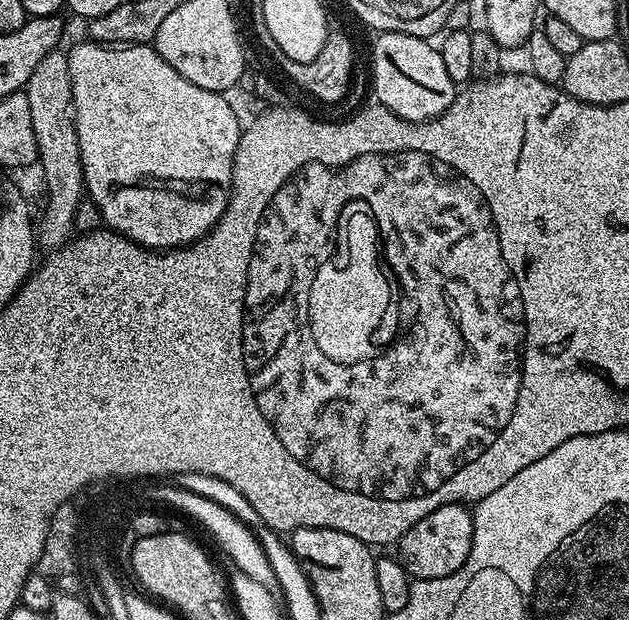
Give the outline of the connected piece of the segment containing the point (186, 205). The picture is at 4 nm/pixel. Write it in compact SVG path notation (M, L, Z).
M83 39L80 45L69 50L71 76L74 82L74 96L81 99L76 104L76 129L80 145L80 159L83 164L83 184L90 204L99 211L102 224L114 229L133 243L142 245L144 249L166 251L182 249L200 241L206 233L221 219L227 210L227 200L231 191L231 164L237 151L241 124L235 109L226 100L224 94L205 91L205 87L197 87L197 83L189 83L185 75L177 75L165 59L156 51L154 44L150 45L100 45L99 42Z

